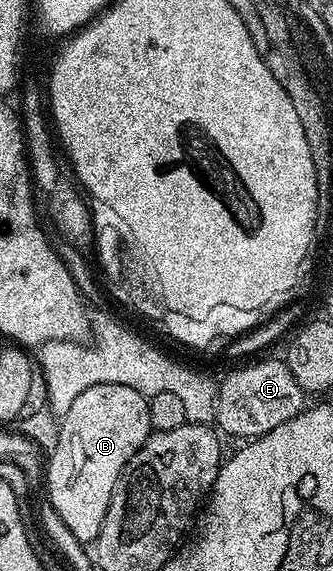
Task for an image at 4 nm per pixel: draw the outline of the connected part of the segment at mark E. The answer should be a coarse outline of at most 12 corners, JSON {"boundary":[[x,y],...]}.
{"boundary":[[287,361],[230,371],[216,391],[225,435],[260,438],[305,409]]}

